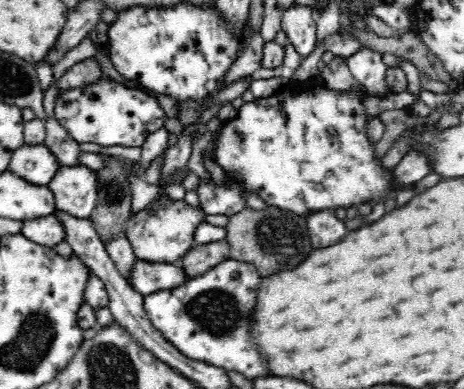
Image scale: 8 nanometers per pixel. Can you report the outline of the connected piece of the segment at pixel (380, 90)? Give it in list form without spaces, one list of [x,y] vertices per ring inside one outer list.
[[[364,47],[361,50],[358,50],[355,54],[352,54],[345,59],[345,61],[347,62],[347,67],[349,67],[352,75],[365,88],[367,95],[384,96],[389,92],[388,84],[386,84],[387,66],[383,62],[383,57],[384,55],[380,52]]]

